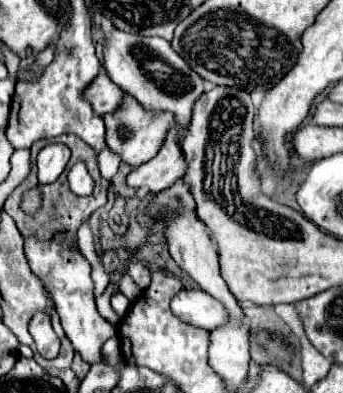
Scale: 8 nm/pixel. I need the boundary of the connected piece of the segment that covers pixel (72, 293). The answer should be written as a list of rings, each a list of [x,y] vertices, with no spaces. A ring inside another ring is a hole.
[[[25,240],[25,256],[31,270],[45,282],[45,286],[53,294],[57,314],[73,348],[81,354],[81,358],[87,364],[103,364],[105,358],[101,354],[101,348],[105,340],[117,334],[117,328],[111,326],[105,318],[101,318],[97,312],[89,262],[83,258],[83,254],[77,248],[69,244],[59,244],[57,240],[47,240],[47,242]]]

